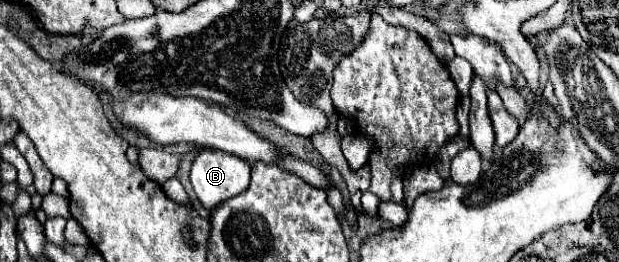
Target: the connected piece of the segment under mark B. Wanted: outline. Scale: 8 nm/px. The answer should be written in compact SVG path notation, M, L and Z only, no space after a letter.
M201 149L197 153L197 157L193 159L191 171L189 171L189 179L191 185L199 197L199 201L211 211L213 207L217 207L221 201L231 199L239 193L243 193L249 187L249 179L251 179L251 165L235 155L223 153L223 151L215 151L215 149Z

